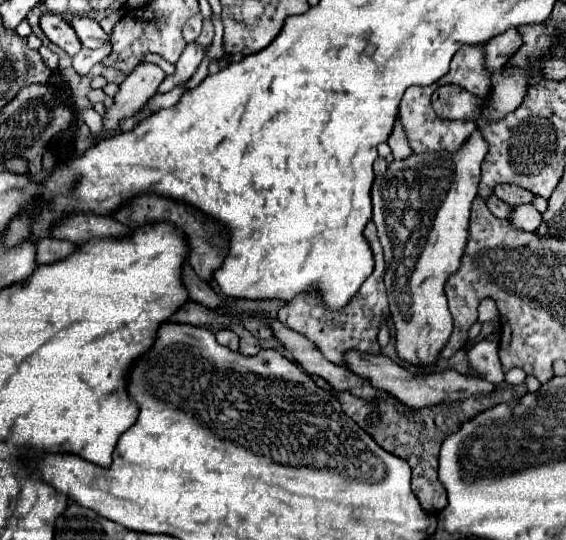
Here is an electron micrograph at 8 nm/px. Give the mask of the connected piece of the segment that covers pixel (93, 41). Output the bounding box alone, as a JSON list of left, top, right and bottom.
[70,16,110,48]

